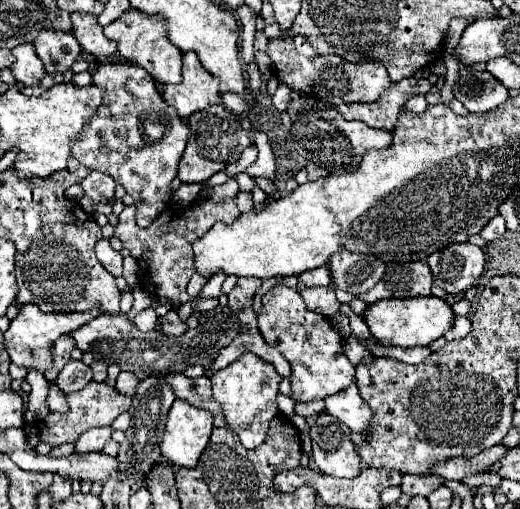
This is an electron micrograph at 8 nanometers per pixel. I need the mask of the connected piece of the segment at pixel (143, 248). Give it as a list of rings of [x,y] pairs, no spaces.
[[[209,198],[193,202],[193,206],[173,206],[163,210],[149,228],[139,228],[135,222],[135,208],[125,206],[123,212],[117,216],[119,222],[115,226],[115,236],[123,242],[123,248],[131,252],[131,256],[139,264],[139,282],[145,290],[155,298],[169,300],[173,310],[179,310],[179,294],[187,290],[187,282],[195,274],[195,260],[193,260],[193,242],[199,240],[209,228],[217,222],[233,224],[239,218],[237,198],[227,198],[223,202],[211,202]]]

